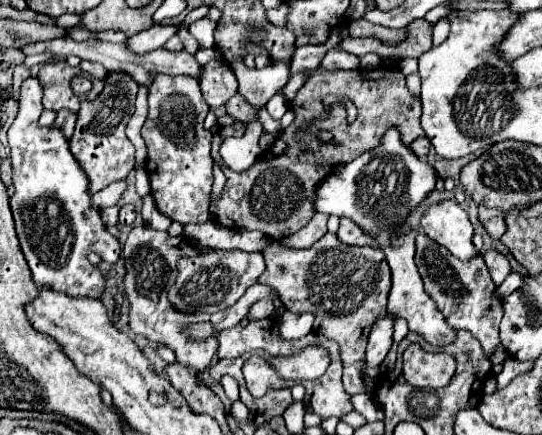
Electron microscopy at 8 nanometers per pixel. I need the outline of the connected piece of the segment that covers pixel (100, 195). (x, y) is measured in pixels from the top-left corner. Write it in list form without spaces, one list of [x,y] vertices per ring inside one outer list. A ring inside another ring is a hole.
[[[118,181],[118,183],[112,183],[110,187],[104,187],[102,191],[92,195],[92,207],[94,209],[106,209],[106,207],[116,205],[116,201],[120,199],[124,189],[126,189],[124,181]]]

